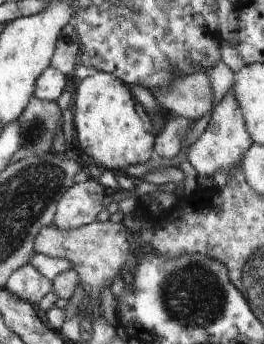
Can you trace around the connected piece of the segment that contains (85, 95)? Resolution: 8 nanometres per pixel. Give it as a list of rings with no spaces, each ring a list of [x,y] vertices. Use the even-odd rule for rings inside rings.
[[[100,71],[96,75],[76,81],[73,88],[71,108],[76,130],[75,145],[93,157],[103,171],[124,173],[129,165],[146,163],[151,159],[152,149],[155,148],[154,139],[157,137],[149,113],[143,105],[138,105],[130,88],[113,73]]]

